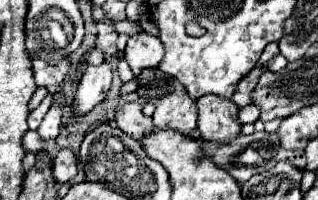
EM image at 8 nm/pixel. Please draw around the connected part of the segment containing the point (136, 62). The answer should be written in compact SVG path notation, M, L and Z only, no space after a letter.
M139 31L135 35L129 35L127 47L125 47L125 59L135 75L141 73L145 67L157 67L163 59L163 43L159 37L149 35L147 31Z

